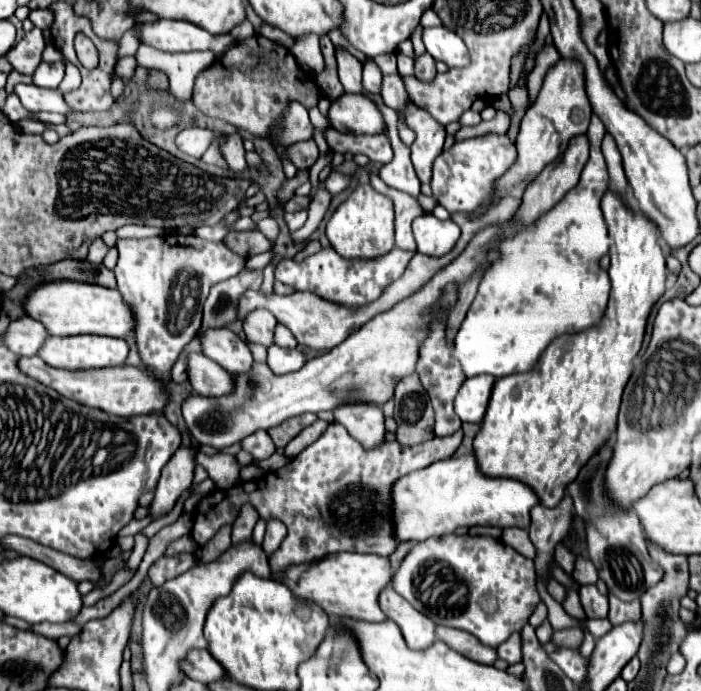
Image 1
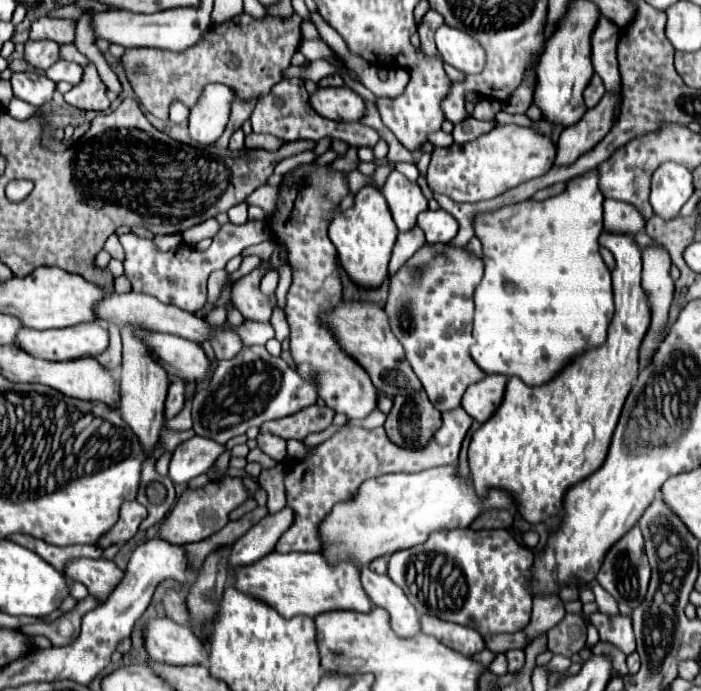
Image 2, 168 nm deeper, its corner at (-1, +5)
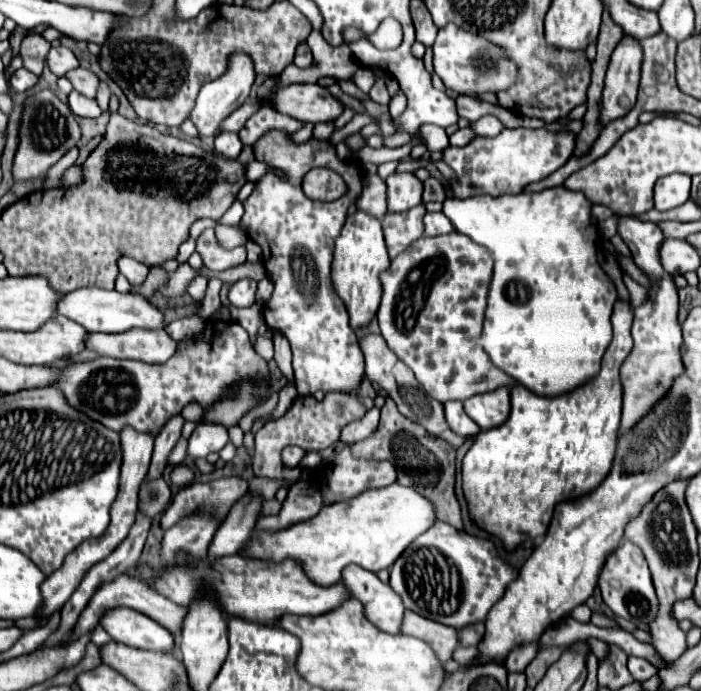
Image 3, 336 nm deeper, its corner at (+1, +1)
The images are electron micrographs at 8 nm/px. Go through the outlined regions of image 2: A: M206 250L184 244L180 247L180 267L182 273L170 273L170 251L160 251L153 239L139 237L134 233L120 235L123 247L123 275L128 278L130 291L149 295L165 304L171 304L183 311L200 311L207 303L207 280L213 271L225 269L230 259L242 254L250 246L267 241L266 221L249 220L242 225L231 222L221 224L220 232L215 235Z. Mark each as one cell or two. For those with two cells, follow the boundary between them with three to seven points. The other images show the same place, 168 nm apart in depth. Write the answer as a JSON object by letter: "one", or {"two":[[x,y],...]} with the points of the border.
{"A":"one"}

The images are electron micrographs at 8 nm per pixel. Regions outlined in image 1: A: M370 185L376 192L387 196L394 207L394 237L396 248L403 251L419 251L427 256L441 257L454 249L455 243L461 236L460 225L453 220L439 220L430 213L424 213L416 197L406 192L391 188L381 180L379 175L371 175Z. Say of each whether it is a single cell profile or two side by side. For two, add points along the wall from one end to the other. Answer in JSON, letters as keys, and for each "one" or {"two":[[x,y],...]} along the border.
{"A":{"two":[[424,213],[411,223],[411,233],[416,250]]}}

